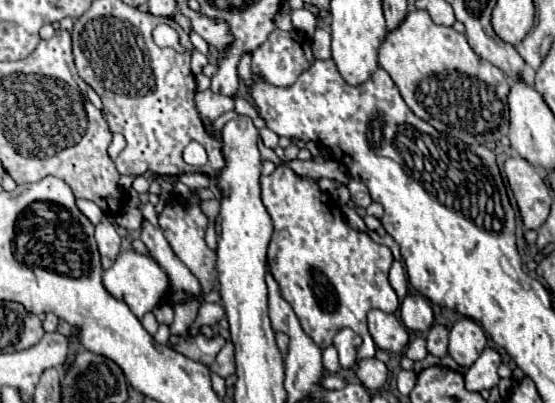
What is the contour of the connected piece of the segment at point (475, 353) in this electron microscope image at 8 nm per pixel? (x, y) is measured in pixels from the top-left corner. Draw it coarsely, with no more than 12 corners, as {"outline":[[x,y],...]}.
{"outline":[[474,320],[452,326],[448,354],[458,366],[472,366],[486,346]]}

